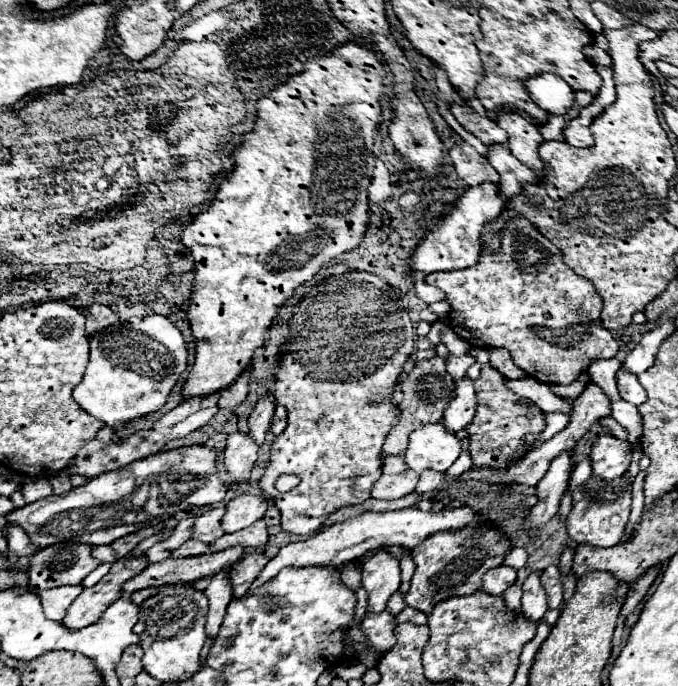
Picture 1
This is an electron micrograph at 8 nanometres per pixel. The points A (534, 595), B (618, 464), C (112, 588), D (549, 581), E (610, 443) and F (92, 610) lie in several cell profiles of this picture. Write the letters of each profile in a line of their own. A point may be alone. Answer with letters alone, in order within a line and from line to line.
A
B E
C F
D

